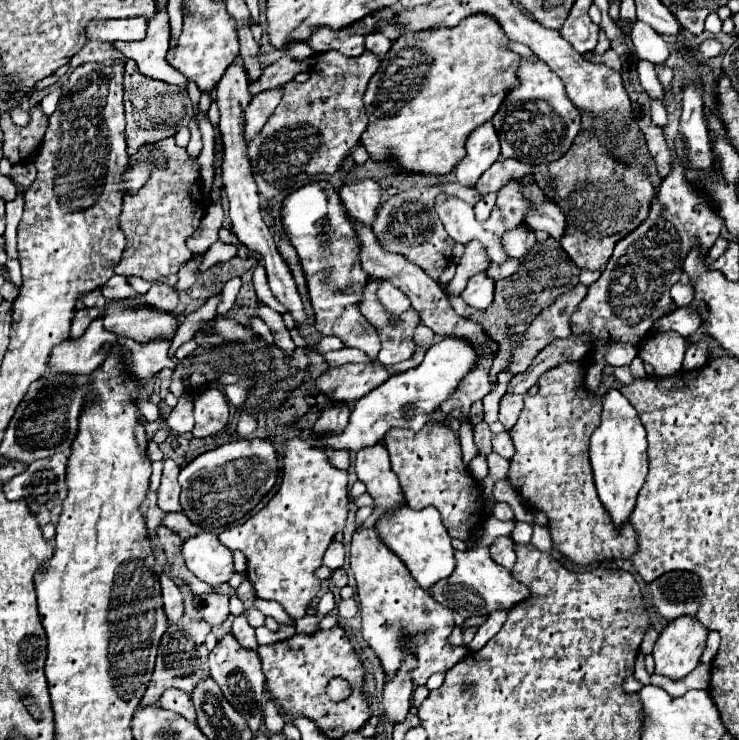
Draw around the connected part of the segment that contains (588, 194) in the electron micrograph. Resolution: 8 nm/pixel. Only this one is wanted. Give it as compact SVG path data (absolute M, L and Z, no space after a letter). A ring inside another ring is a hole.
M590 131L580 133L568 153L558 161L538 165L534 177L542 187L548 187L550 181L554 183L550 195L554 195L556 203L566 213L566 235L560 245L580 269L604 269L614 243L634 231L634 227L646 219L654 203L654 185L644 167L626 167L610 157L606 147L602 147Z

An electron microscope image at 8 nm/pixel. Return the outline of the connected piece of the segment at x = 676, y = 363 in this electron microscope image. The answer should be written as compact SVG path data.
M676 331L650 335L640 347L638 357L654 367L656 377L670 377L682 371L682 357L692 343Z

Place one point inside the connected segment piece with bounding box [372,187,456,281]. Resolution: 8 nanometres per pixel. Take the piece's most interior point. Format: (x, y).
(407, 224)

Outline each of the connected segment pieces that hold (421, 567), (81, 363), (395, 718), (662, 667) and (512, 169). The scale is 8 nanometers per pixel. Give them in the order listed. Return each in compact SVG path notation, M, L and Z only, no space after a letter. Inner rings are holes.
M400 503L394 511L386 511L374 525L378 539L398 555L416 583L422 589L430 589L438 579L444 579L454 571L454 549L450 545L450 535L442 525L440 513L434 507L426 509L410 509L408 503Z
M96 319L86 329L86 333L80 339L66 339L60 345L52 349L48 371L56 373L68 373L68 375L90 375L96 367L102 365L102 359L106 357L100 353L100 347L104 343L116 343L118 337L102 327L102 321Z
M406 651L406 659L404 665L400 667L398 675L384 685L384 693L382 693L382 703L384 703L384 717L390 723L402 723L408 715L410 709L410 695L414 691L412 679L410 679L410 669L414 669L414 657L408 655Z
M678 617L670 621L652 651L656 663L654 673L674 681L686 677L700 663L706 635L708 629L702 627L696 617Z
M500 159L498 163L494 163L494 167L490 167L490 171L486 171L486 175L480 175L476 189L480 191L480 195L486 195L504 187L510 179L526 177L532 179L530 167L526 167L526 163L518 163L516 159Z

